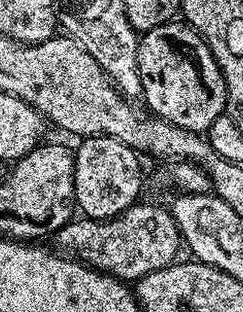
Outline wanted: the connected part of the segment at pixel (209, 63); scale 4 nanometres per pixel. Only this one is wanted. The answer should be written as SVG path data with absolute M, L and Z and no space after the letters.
M174 21L144 32L139 40L138 73L144 106L171 125L208 132L211 121L226 114L227 89L223 73L203 37L188 23Z

